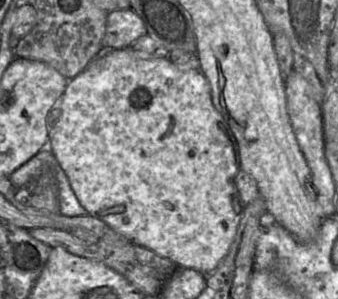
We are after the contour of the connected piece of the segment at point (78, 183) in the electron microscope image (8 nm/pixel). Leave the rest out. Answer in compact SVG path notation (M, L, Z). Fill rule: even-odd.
M132 48L103 49L79 75L68 82L61 96L59 112L50 127L46 148L50 149L67 175L71 188L88 215L102 220L130 242L152 250L178 267L194 269L204 275L214 272L227 255L246 208L234 183L240 171L239 147L228 123L214 107L210 84L200 69L184 70L168 58L149 58Z

